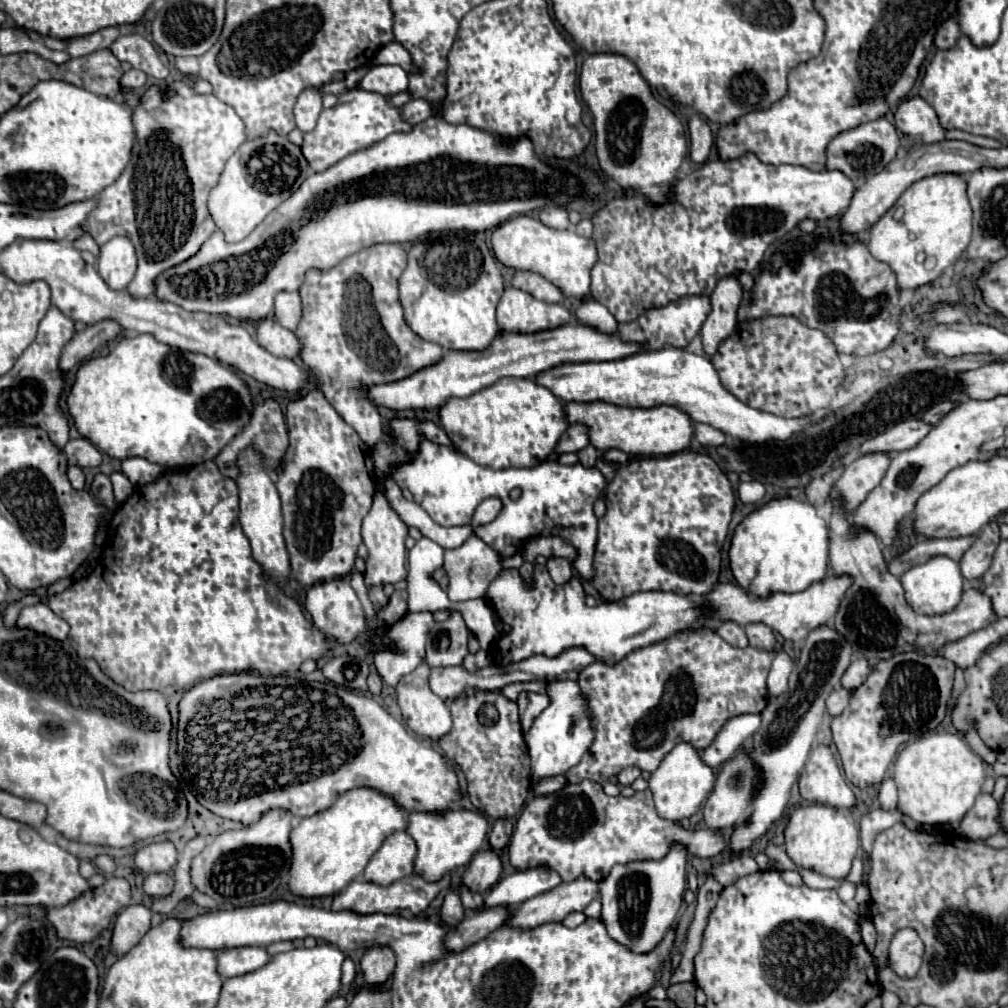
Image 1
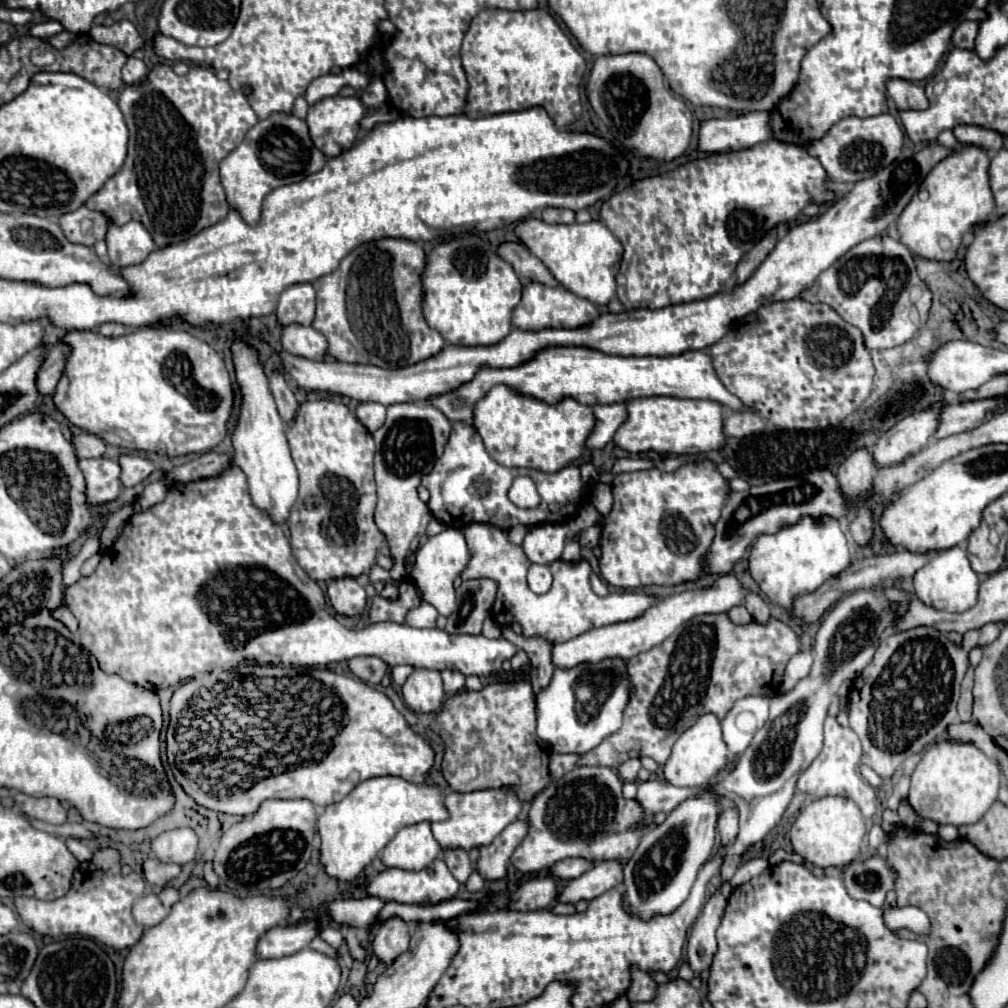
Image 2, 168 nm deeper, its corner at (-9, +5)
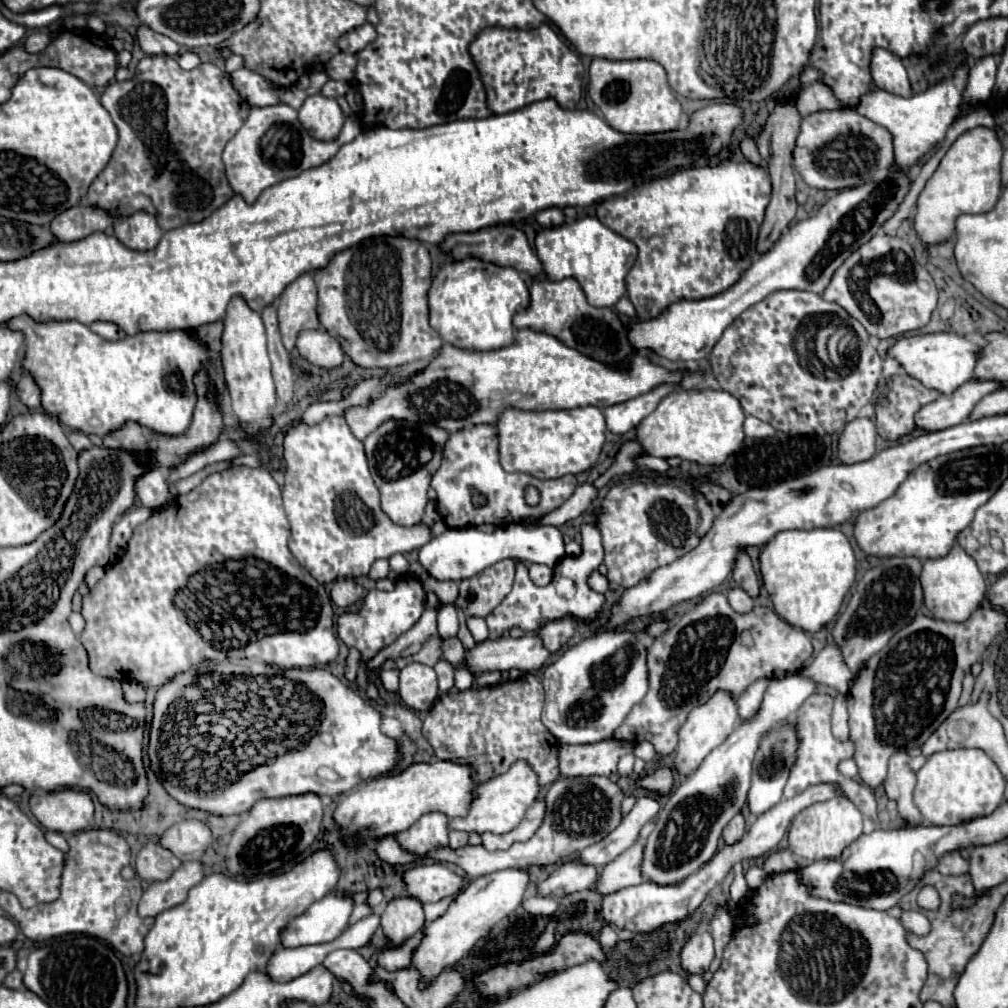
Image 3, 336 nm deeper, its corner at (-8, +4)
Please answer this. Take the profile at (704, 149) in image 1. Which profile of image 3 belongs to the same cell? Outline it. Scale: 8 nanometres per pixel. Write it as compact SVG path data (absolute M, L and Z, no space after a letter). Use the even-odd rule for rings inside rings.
M747 136L747 138L743 138L743 140L739 142L739 146L741 146L741 152L743 152L743 156L745 156L749 162L753 162L753 164L759 164L759 162L761 162L761 156L759 156L759 152L757 152L755 138L753 138L753 136Z

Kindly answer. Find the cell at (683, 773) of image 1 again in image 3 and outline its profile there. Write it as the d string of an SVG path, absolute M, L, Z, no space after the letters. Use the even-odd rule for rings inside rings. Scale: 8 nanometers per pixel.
M715 692L705 704L693 708L687 722L679 730L679 744L675 750L675 770L679 776L689 776L697 770L701 760L709 756L711 750L721 746L727 736L737 728L737 706L729 692Z

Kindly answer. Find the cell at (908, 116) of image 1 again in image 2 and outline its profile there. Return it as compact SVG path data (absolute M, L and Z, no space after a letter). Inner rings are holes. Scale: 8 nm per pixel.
M890 79L886 83L886 93L894 99L898 109L926 109L928 99L924 87L906 79Z

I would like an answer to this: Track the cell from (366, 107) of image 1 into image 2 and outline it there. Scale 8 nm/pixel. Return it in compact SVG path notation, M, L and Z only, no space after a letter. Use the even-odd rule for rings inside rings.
M334 95L334 97L326 97L326 99L310 105L308 115L306 115L306 123L310 127L310 137L312 137L314 145L326 157L336 157L338 153L342 153L354 145L358 123L364 115L368 115L368 109L362 105L362 101L356 95L354 97Z

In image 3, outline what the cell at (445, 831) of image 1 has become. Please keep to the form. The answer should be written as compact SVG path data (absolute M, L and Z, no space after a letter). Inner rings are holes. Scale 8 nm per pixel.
M517 762L509 768L509 772L477 786L473 790L473 800L469 804L469 814L465 818L453 818L449 820L449 830L461 830L461 832L493 832L493 834L505 834L513 830L521 820L525 810L533 804L533 800L539 796L541 786L537 784L537 774L525 764Z

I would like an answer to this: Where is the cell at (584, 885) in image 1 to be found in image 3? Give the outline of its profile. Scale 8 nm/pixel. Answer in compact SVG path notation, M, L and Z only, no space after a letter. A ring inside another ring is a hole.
M637 842L637 844L633 844L633 848L627 848L623 854L619 854L613 862L609 862L601 870L599 880L595 882L593 890L597 894L605 896L605 894L613 894L621 888L641 884L643 882L641 874L639 874L641 852L643 852L643 842Z

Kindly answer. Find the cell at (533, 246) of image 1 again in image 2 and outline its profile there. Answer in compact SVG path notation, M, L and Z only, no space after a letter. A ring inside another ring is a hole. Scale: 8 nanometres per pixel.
M526 219L516 227L516 235L530 249L530 253L550 269L554 279L574 295L584 297L594 305L608 305L616 295L616 275L622 261L622 243L608 231L602 221L550 225L542 219Z

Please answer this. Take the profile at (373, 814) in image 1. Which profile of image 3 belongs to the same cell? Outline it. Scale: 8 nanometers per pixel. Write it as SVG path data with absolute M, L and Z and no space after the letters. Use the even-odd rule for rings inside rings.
M441 760L435 764L415 764L403 772L367 780L343 796L333 812L333 818L341 828L339 840L349 848L357 848L359 844L375 842L385 836L403 832L429 812L441 812L447 818L465 816L469 802L473 800L473 788L475 784L471 780L471 768Z

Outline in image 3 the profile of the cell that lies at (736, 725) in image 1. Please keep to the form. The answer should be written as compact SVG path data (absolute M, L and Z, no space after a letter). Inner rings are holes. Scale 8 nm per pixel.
M757 680L753 682L739 698L737 698L737 714L739 714L739 724L751 720L763 702L763 694L767 690L767 682L769 680Z

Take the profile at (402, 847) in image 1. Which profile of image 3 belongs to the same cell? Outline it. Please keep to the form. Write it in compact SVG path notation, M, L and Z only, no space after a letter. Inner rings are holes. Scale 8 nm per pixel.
M429 812L421 816L411 828L395 834L395 840L405 852L423 858L435 848L445 848L449 844L447 834L447 816L441 812Z

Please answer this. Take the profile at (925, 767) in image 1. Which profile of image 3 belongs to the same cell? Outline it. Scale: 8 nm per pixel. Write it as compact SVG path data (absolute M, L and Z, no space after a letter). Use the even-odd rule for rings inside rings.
M945 750L927 758L917 772L915 806L921 816L933 826L957 826L981 816L989 816L1001 802L1007 780L999 772L997 764L983 750Z

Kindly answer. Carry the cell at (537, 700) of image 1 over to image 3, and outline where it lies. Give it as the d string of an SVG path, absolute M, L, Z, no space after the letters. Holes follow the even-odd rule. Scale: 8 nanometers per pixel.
M565 618L565 620L557 620L557 622L549 622L545 624L537 636L541 638L543 646L555 654L561 650L561 646L565 642L569 642L569 638L575 634L575 620L573 618Z

